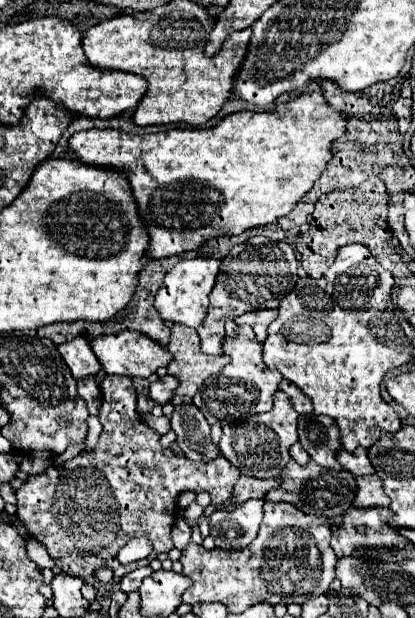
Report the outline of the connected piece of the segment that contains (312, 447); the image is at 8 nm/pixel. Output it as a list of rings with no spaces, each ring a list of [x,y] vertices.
[[[300,414],[298,436],[310,458],[330,470],[342,470],[336,460],[340,448],[340,432],[330,416],[322,414]]]

